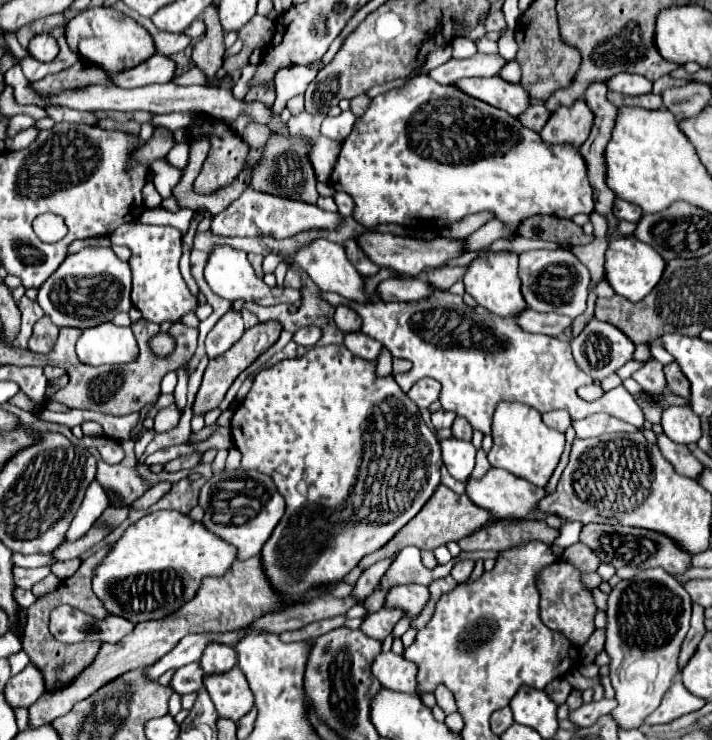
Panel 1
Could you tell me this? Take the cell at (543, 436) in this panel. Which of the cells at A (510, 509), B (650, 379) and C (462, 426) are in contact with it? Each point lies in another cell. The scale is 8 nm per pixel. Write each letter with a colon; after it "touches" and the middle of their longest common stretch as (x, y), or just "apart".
A: touches (519, 477)
B: apart
C: apart

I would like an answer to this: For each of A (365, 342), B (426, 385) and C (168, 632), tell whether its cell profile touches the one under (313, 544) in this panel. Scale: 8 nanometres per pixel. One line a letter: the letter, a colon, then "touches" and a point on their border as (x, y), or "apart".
A: touches (357, 356)
B: touches (413, 401)
C: touches (269, 583)

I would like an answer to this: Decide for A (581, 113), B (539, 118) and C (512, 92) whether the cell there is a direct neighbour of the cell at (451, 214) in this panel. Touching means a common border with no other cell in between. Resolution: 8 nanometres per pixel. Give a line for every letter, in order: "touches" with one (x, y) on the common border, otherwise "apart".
A: touches (557, 143)
B: touches (526, 127)
C: touches (484, 101)

